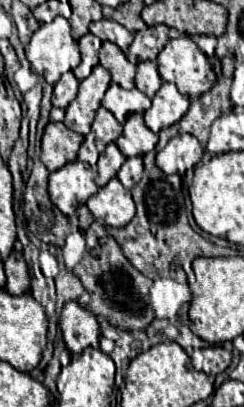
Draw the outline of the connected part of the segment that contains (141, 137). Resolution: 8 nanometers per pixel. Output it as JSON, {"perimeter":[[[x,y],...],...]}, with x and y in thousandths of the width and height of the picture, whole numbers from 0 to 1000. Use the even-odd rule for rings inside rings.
{"perimeter":[[[553,278],[520,292],[496,337],[480,342],[480,361],[512,386],[594,381],[602,371],[635,366],[643,332],[586,302],[586,283]]]}

